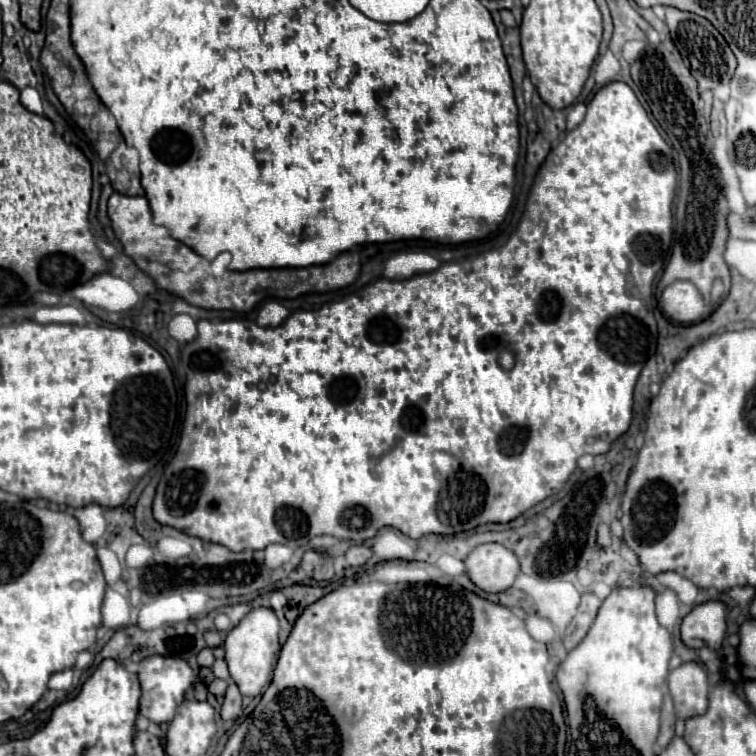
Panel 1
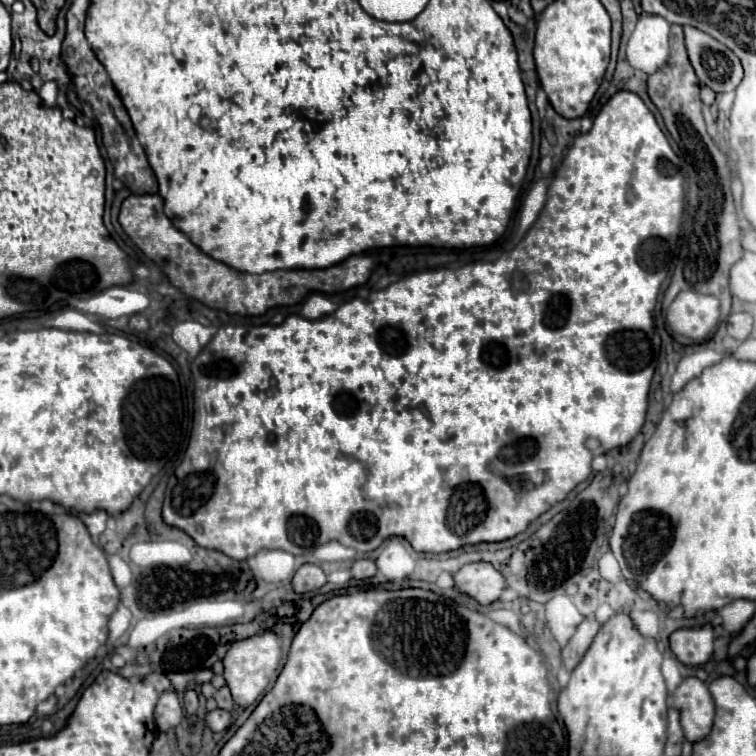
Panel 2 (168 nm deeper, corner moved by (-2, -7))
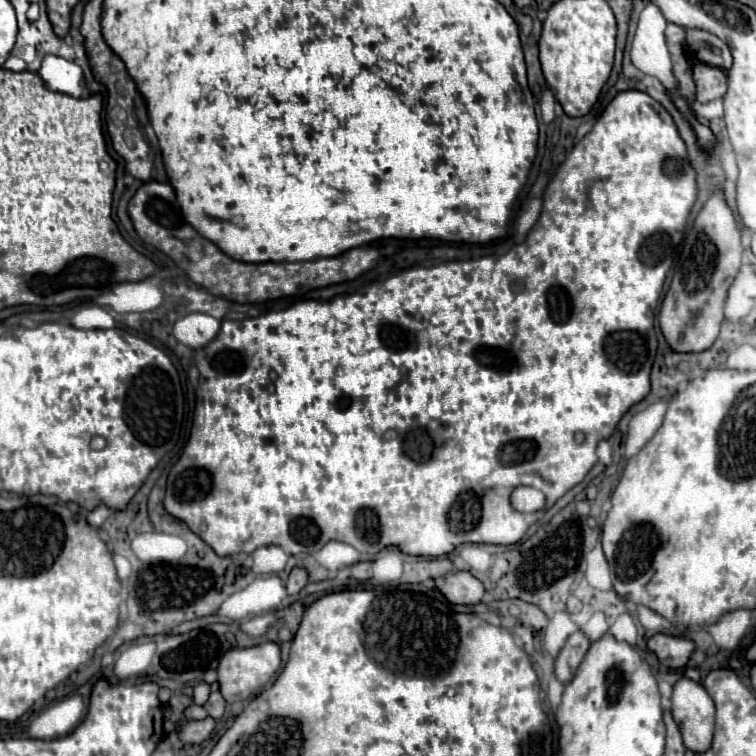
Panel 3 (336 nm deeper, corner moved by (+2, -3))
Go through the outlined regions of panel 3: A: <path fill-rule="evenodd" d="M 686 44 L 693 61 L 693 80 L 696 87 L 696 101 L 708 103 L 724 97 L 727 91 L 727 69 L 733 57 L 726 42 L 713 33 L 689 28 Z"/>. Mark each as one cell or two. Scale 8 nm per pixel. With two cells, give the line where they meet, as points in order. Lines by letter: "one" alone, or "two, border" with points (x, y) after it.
A: two, border (694, 61), (700, 60), (726, 70)

